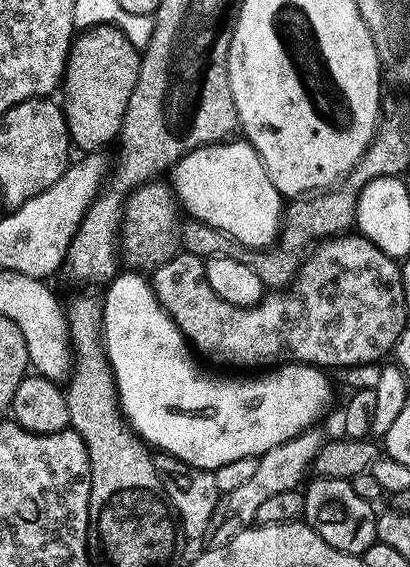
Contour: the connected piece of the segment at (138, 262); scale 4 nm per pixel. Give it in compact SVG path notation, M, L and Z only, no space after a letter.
M157 179L140 185L128 194L124 203L124 215L120 223L122 261L132 271L154 271L178 252L178 202L171 184Z

